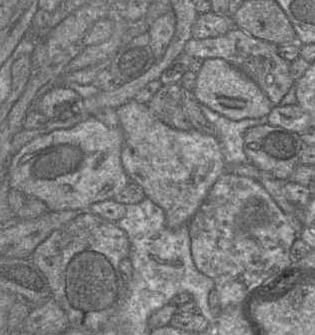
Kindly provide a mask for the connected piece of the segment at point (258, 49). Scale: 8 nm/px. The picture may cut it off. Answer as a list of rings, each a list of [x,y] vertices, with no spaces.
[[[238,27],[224,35],[206,39],[191,38],[183,53],[200,59],[221,58],[251,78],[267,95],[273,106],[279,106],[295,81],[290,74],[290,64],[278,53],[278,45],[255,38]]]

